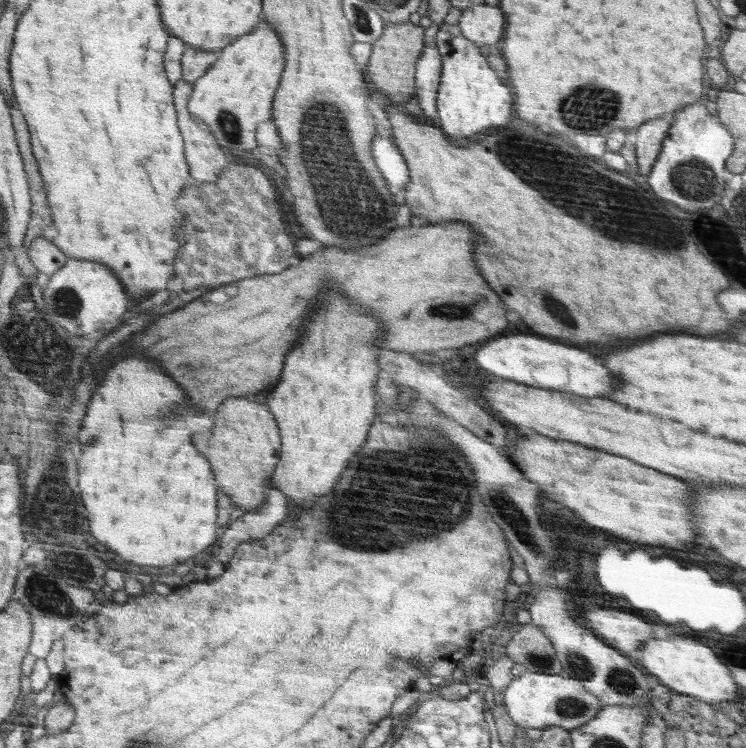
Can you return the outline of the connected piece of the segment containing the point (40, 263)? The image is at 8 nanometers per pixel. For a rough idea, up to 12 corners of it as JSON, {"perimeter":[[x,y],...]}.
{"perimeter":[[44,237],[34,239],[27,254],[32,265],[46,276],[68,260]]}

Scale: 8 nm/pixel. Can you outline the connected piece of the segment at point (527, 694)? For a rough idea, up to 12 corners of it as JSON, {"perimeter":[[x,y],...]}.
{"perimeter":[[525,672],[504,689],[514,725],[571,732],[600,702],[576,677]]}

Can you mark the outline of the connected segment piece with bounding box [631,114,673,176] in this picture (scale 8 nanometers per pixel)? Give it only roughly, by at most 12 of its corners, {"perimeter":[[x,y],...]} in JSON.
{"perimeter":[[671,114],[634,130],[631,139],[642,176],[650,174],[663,140]]}

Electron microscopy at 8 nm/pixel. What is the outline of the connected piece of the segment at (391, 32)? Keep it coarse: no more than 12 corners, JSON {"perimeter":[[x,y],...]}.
{"perimeter":[[384,26],[366,64],[392,104],[406,104],[424,28]]}

